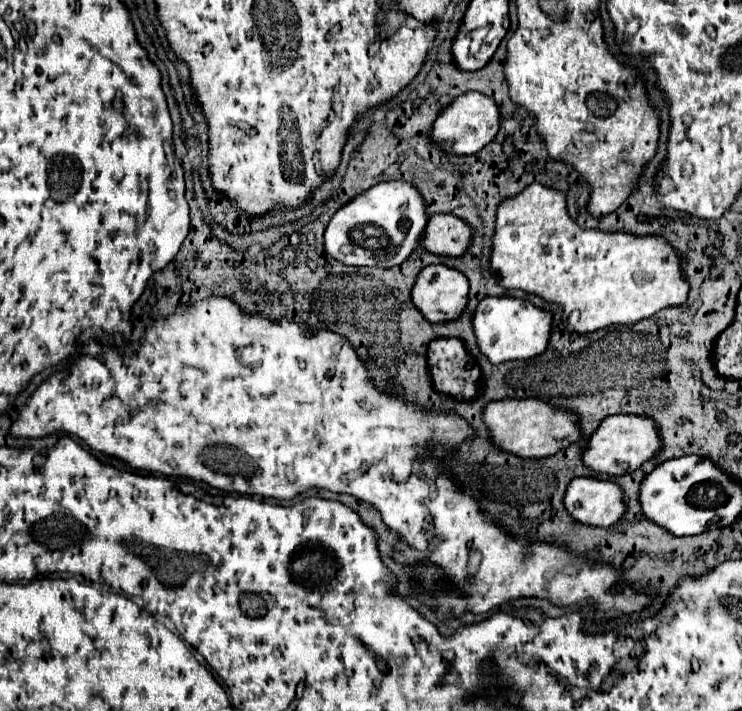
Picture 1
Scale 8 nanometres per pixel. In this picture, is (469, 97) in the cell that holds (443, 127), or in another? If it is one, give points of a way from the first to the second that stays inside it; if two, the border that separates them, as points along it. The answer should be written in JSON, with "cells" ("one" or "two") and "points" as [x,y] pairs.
{"cells":"one","points":[[456,111]]}

